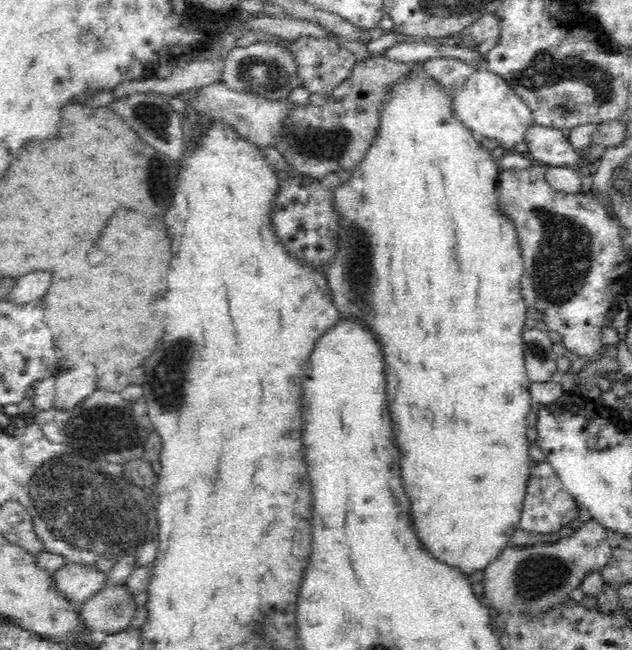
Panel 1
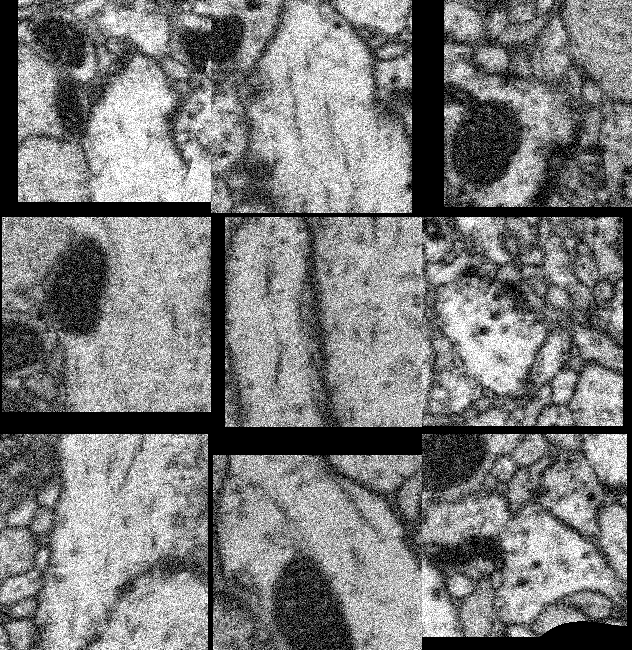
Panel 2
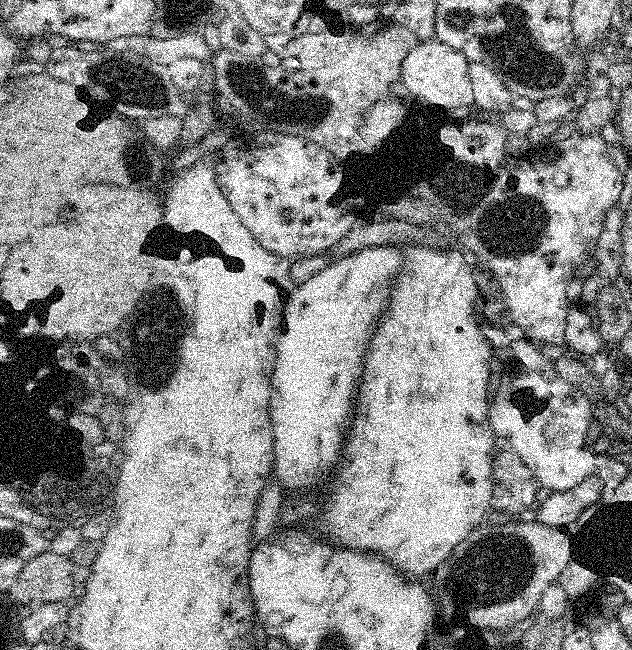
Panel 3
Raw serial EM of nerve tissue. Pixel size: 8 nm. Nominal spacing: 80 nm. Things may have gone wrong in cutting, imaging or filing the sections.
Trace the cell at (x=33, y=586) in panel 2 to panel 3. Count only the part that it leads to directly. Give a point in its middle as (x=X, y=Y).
(x=52, y=615)

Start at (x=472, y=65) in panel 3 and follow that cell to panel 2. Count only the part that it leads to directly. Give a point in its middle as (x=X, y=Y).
(x=459, y=23)

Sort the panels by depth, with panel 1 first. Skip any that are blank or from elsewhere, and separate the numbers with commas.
1, 2, 3

